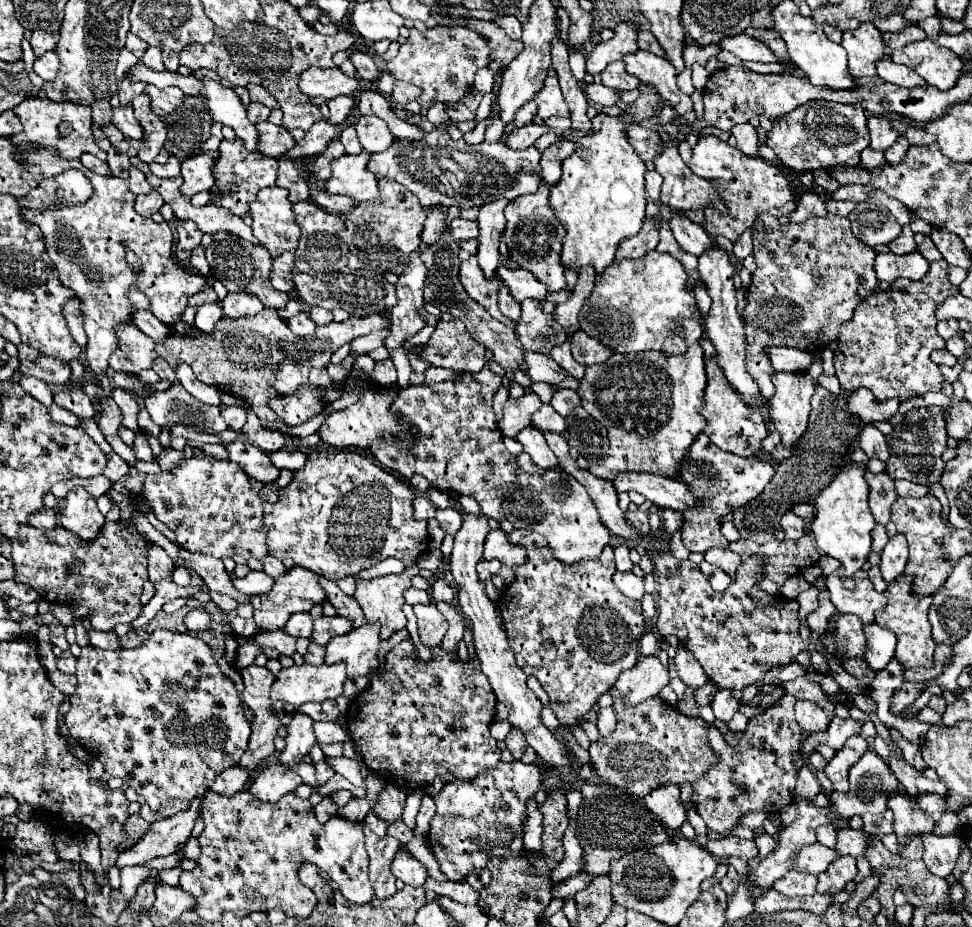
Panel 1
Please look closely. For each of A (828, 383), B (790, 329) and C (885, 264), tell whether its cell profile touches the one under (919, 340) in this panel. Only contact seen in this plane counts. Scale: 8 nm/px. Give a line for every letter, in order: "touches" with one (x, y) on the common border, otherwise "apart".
A: touches (839, 383)
B: touches (853, 312)
C: touches (910, 278)

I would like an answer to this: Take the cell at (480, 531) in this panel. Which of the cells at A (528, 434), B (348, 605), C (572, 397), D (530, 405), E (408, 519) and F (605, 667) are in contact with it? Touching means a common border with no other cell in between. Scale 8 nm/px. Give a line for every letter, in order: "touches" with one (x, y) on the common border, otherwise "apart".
A: apart
B: apart
C: apart
D: apart
E: apart
F: touches (508, 642)

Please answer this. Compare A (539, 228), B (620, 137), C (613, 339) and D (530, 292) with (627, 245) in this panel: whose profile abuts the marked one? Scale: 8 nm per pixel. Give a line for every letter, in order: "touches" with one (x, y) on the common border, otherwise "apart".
A: apart
B: touches (627, 238)
C: touches (636, 258)
D: apart

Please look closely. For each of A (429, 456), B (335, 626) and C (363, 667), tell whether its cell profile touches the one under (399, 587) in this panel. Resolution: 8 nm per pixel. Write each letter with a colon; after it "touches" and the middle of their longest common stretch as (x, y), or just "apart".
A: apart
B: apart
C: touches (377, 629)

